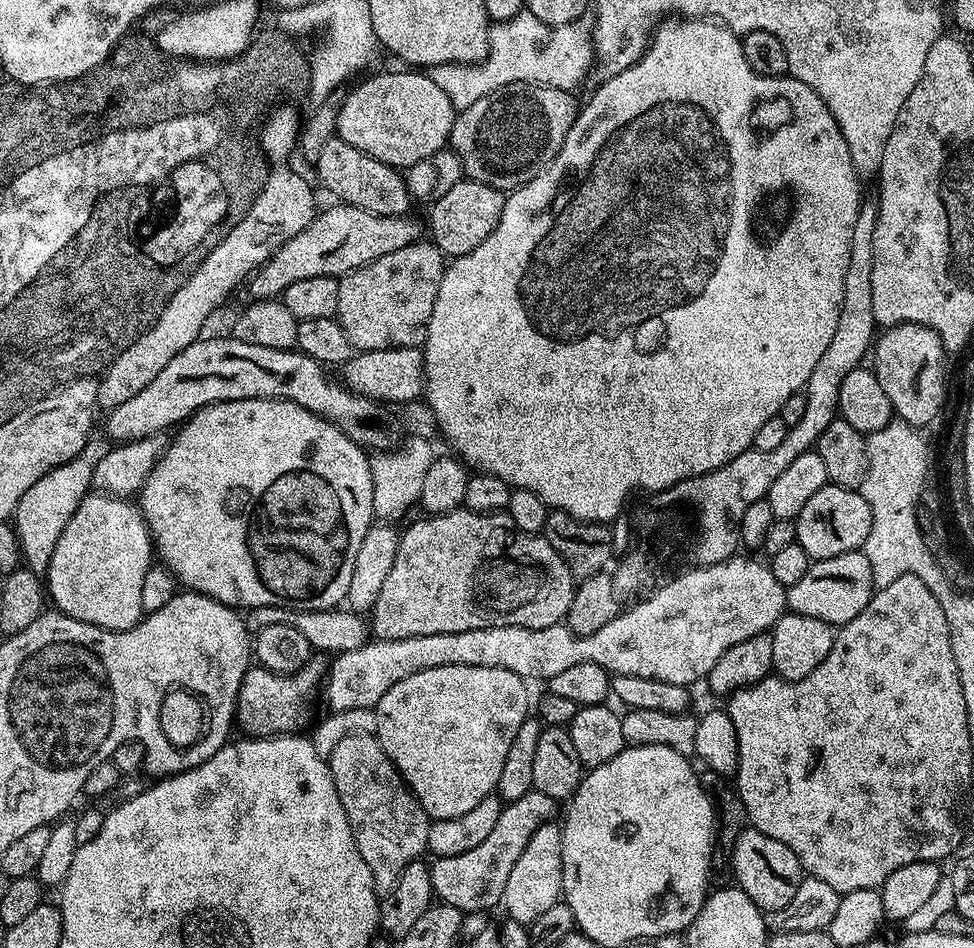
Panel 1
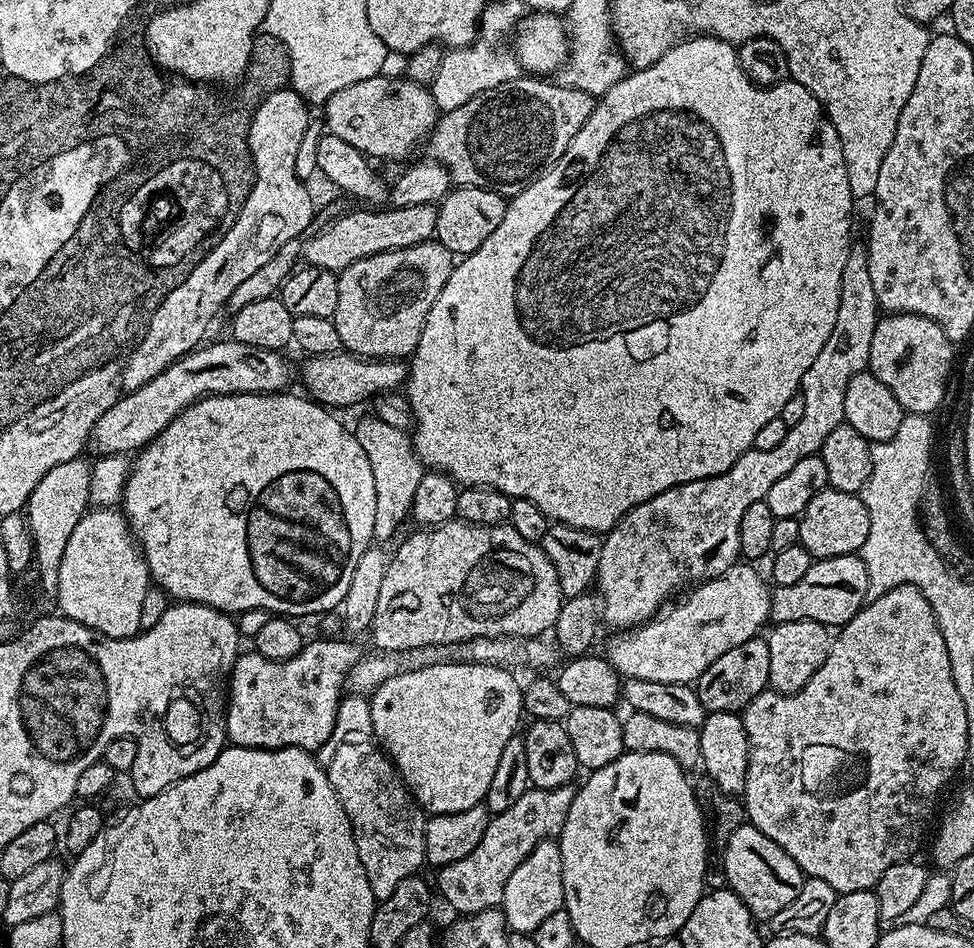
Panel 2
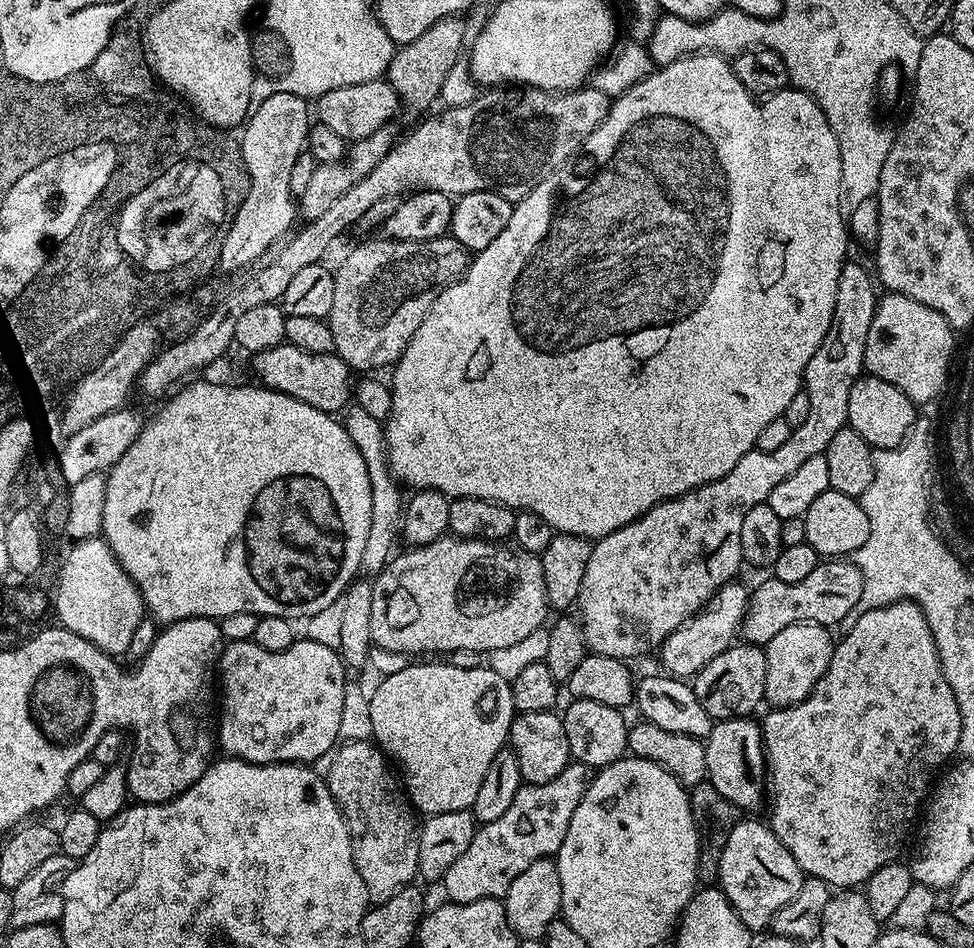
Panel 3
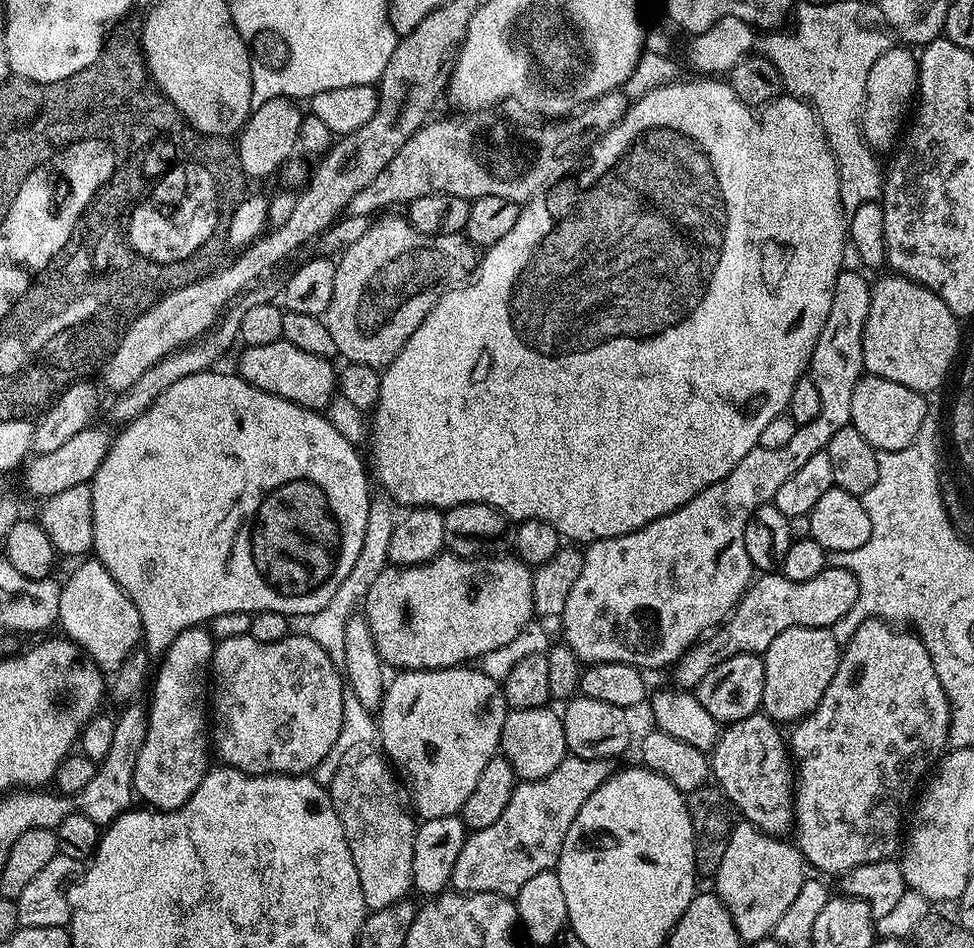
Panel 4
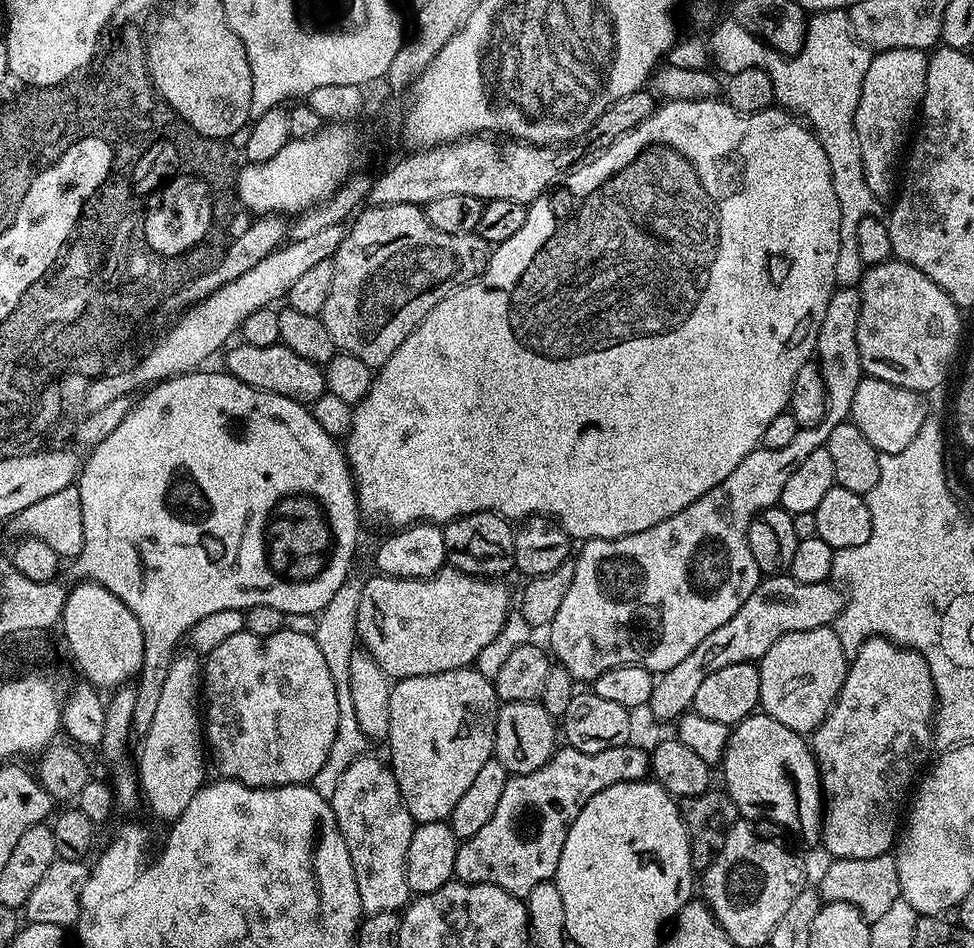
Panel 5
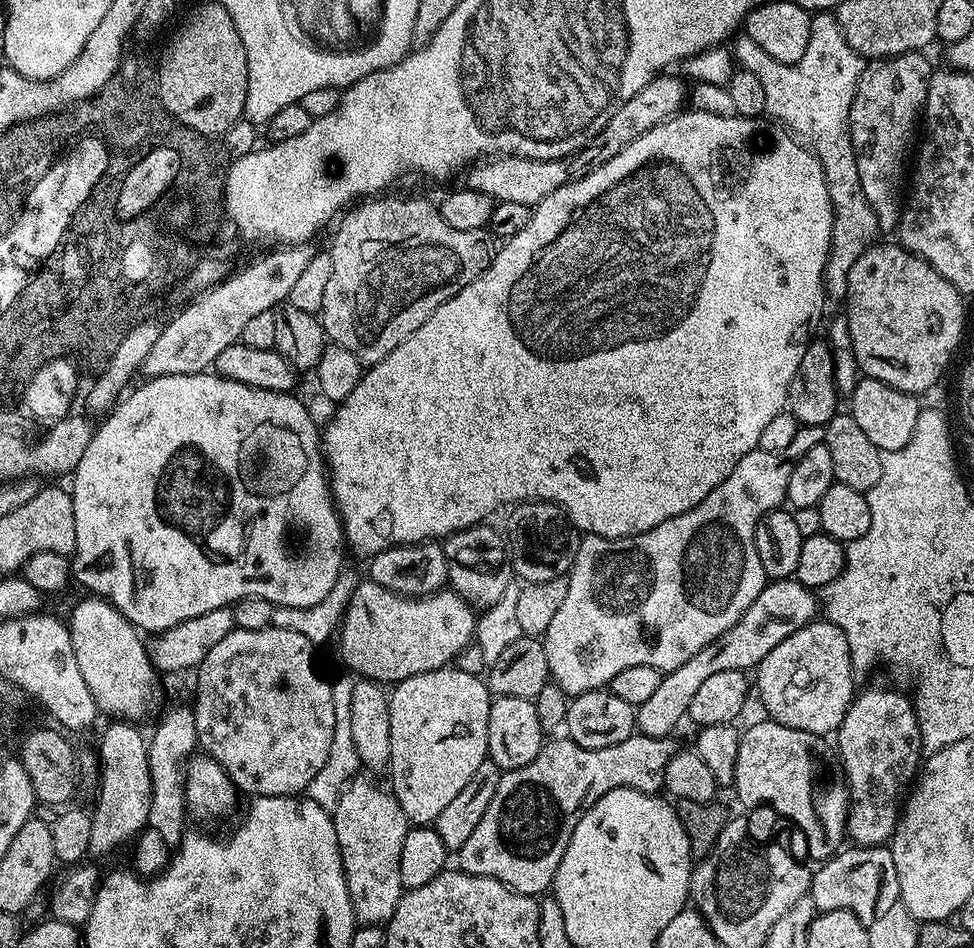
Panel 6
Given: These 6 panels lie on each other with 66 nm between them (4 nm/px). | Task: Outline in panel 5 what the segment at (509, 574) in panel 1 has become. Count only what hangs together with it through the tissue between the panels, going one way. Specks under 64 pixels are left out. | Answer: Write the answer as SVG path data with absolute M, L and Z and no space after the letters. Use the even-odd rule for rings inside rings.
M445 566L433 576L423 578L369 575L362 586L362 598L358 598L356 634L359 643L363 651L369 652L374 662L393 681L442 674L475 665L482 650L498 638L509 619L508 603L511 600L513 603L514 596L508 593L504 582L500 578L471 576L451 566Z

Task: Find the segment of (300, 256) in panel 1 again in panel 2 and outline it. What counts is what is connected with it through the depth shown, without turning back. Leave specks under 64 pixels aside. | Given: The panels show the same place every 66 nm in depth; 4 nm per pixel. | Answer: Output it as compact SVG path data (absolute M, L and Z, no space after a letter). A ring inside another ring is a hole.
M435 203L416 206L381 207L379 210L360 210L364 212L345 211L337 220L323 225L320 233L302 248L302 256L311 267L325 268L334 273L374 254L390 250L402 250L410 246L425 244L433 239L438 226L439 207Z

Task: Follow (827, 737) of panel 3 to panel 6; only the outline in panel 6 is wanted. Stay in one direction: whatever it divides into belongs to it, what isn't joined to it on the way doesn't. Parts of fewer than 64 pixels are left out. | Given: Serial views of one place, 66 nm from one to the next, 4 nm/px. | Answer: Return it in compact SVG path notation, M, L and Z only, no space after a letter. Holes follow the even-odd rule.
M892 688L857 691L834 739L848 789L847 839L856 846L883 845L892 839L902 801L922 764L920 727L913 701Z

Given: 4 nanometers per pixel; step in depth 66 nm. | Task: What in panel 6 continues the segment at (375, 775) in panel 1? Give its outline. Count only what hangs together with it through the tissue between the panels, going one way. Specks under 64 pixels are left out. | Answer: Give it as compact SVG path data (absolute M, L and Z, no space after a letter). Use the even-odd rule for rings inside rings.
M357 774L342 790L336 807L331 809L334 822L334 834L338 834L338 850L344 863L344 877L346 886L350 890L350 902L356 915L357 925L374 924L383 925L394 914L400 897L406 889L400 873L402 860L402 846L406 842L406 834L410 821L406 814L402 814L402 806L398 806L395 796L387 787L375 784L368 774Z

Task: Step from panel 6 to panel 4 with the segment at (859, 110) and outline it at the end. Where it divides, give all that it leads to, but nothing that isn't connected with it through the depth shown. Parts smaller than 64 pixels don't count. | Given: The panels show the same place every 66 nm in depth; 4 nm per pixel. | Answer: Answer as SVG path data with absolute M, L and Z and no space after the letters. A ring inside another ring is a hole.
M893 46L884 51L870 66L870 74L866 74L866 94L860 125L864 140L878 152L890 147L899 139L904 126L904 115L909 115L910 105L920 87L920 65L918 56L911 47ZM900 47L900 48L899 48ZM913 52L913 53L912 53ZM912 100L912 101L911 101ZM908 103L909 108L908 108Z

